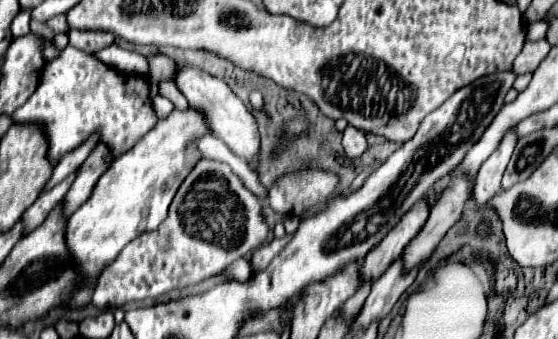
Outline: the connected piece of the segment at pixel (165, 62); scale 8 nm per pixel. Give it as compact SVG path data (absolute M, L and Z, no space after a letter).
M155 53L149 57L149 73L159 81L175 81L175 61L163 53Z

